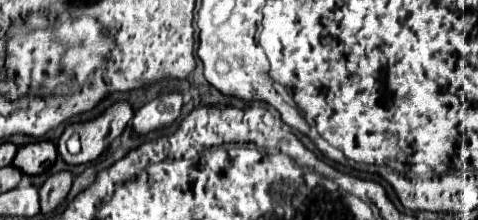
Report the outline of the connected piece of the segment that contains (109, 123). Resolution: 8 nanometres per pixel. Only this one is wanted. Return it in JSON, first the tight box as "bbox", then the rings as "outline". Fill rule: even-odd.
{"bbox":[58,99,134,165],"outline":[[[122,99],[122,101],[112,103],[102,115],[94,117],[92,121],[66,125],[66,129],[58,141],[58,151],[60,151],[62,159],[72,165],[94,161],[124,131],[124,127],[132,121],[132,117],[134,117],[132,105]],[[74,131],[78,131],[82,137],[82,151],[78,155],[70,155],[66,149],[66,141],[70,139],[70,135]]]}

